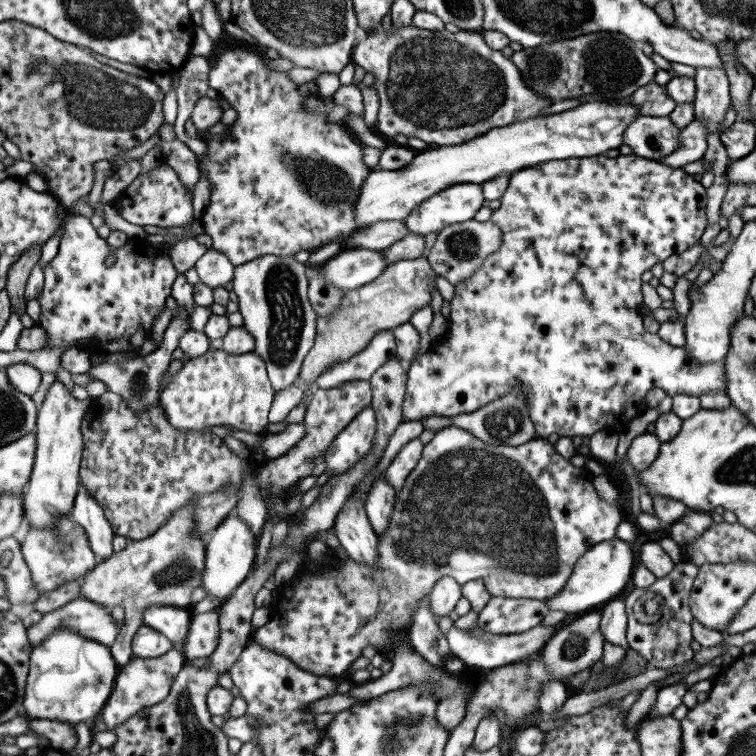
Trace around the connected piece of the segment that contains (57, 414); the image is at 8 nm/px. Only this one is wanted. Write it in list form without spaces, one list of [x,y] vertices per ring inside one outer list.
[[[55,379],[47,388],[45,397],[37,409],[34,435],[36,450],[31,475],[22,492],[22,508],[28,525],[35,529],[55,527],[55,519],[72,508],[79,479],[82,437],[80,420],[91,400],[77,400],[59,380]]]

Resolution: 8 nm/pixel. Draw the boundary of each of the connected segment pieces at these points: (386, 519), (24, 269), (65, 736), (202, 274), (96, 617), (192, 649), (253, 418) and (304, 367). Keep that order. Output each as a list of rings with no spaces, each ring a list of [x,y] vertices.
[[[383,476],[378,478],[376,484],[368,490],[364,500],[364,512],[371,528],[376,536],[383,534],[387,524],[390,524],[390,517],[395,505],[396,491],[391,489]]]
[[[39,247],[25,250],[7,271],[6,283],[3,289],[9,296],[11,312],[15,312],[15,314],[21,315],[26,310],[25,297],[23,297],[24,286],[26,285],[27,277],[29,277],[31,267],[39,260],[40,253],[41,248]]]
[[[29,719],[29,729],[33,733],[45,736],[50,740],[48,747],[53,750],[71,753],[77,744],[75,725],[67,722],[56,722],[55,720]]]
[[[207,249],[193,265],[199,280],[209,288],[223,287],[232,280],[234,266],[217,250]]]
[[[77,597],[66,605],[45,613],[36,624],[25,628],[25,633],[31,648],[59,627],[71,629],[87,639],[109,647],[120,630],[109,613],[109,608],[105,605],[89,601],[85,597]]]
[[[210,610],[192,614],[182,655],[185,660],[209,656],[218,643],[218,613]]]
[[[215,349],[206,351],[201,356],[188,358],[160,391],[158,400],[161,402],[167,422],[177,432],[209,433],[209,429],[206,428],[211,428],[211,426],[231,426],[231,428],[258,435],[264,433],[264,426],[269,422],[267,415],[273,396],[275,396],[275,391],[271,388],[267,378],[265,362],[255,352],[227,354],[221,349]]]
[[[419,256],[393,262],[371,282],[343,291],[335,311],[325,317],[316,315],[315,340],[303,358],[295,385],[303,389],[314,384],[315,378],[327,370],[329,364],[333,366],[335,362],[345,362],[347,358],[351,358],[371,340],[375,332],[390,331],[395,326],[408,322],[413,311],[430,304],[433,295],[431,291],[437,289],[434,281],[436,276],[429,262],[425,262],[425,256]]]

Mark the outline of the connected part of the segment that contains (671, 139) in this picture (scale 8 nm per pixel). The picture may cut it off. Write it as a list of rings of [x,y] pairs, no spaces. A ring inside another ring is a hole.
[[[639,115],[621,134],[635,156],[657,160],[679,148],[679,127],[669,117]]]

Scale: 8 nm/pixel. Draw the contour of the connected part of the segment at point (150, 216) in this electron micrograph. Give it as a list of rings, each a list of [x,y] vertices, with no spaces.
[[[164,161],[152,170],[138,174],[115,198],[115,208],[122,218],[137,226],[183,226],[193,222],[191,190],[185,188],[177,174]]]

